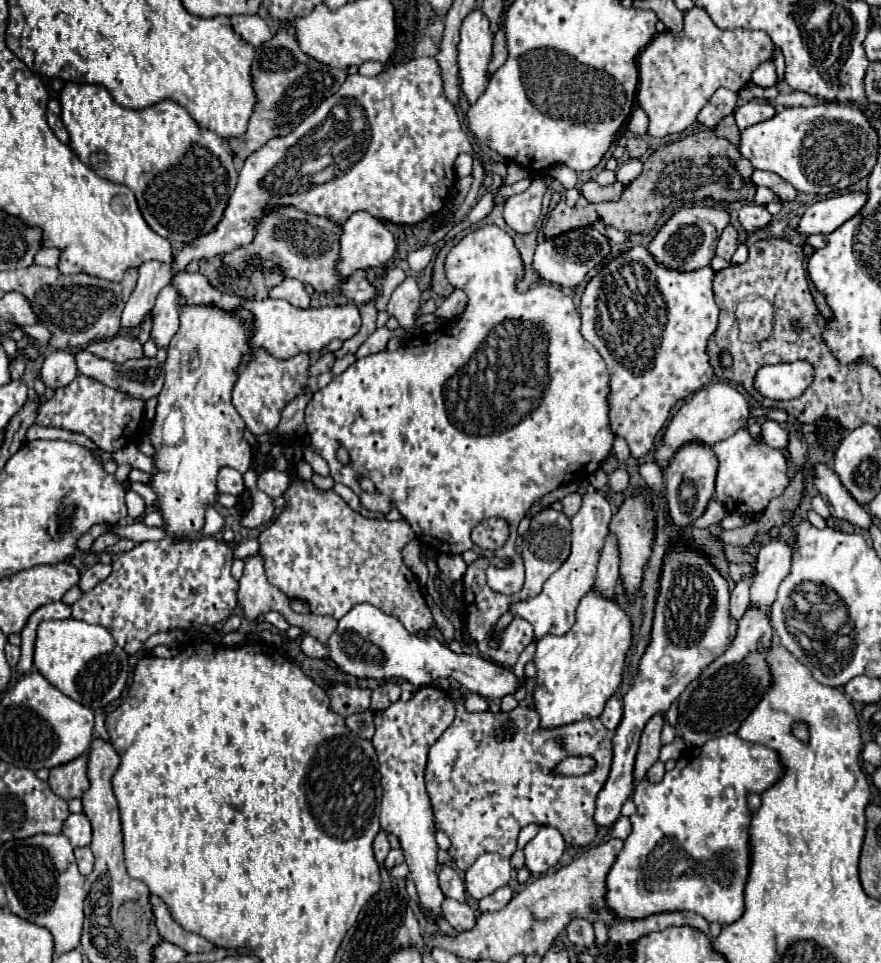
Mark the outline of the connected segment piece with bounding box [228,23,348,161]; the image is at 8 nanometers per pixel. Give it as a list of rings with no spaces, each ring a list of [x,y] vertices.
[[[282,23],[270,41],[256,47],[250,77],[252,89],[256,93],[256,105],[248,121],[248,131],[240,137],[228,137],[232,155],[242,161],[270,139],[286,137],[294,127],[298,127],[324,99],[328,99],[342,87],[344,79],[348,77],[348,69],[336,69],[304,55],[294,33],[286,23]]]

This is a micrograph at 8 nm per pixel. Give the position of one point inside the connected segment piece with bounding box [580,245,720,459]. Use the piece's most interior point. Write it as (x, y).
(656, 354)

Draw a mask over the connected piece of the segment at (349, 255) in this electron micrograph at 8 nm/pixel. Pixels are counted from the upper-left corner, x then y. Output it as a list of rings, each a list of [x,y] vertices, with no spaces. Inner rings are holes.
[[[354,213],[342,227],[342,237],[340,237],[340,257],[336,263],[336,273],[346,279],[350,277],[356,269],[370,269],[370,267],[382,267],[388,259],[392,259],[396,251],[396,243],[392,233],[386,229],[386,225],[378,219],[374,219],[368,213]]]

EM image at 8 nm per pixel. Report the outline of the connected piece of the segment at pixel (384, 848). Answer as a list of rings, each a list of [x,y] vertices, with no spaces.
[[[380,831],[380,833],[376,835],[376,839],[374,839],[374,855],[376,855],[376,861],[378,861],[380,865],[384,865],[384,859],[386,859],[386,855],[388,855],[388,851],[390,851],[390,845],[388,845],[386,833]]]

